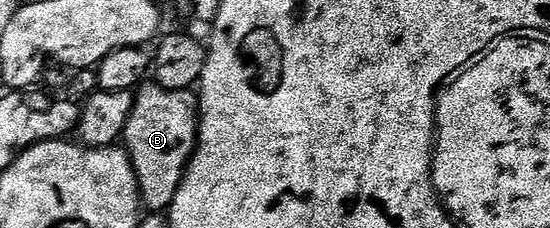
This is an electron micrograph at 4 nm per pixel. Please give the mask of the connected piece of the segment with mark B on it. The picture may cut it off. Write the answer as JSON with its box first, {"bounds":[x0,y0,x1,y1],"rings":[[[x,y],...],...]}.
{"bounds":[121,80,199,212],"rings":[[[147,80],[134,91],[134,96],[133,112],[129,112],[129,124],[125,124],[121,142],[135,169],[142,205],[148,211],[163,212],[170,207],[171,201],[177,196],[187,165],[195,154],[195,145],[199,143],[199,95],[191,88],[166,90],[154,80]]]}

